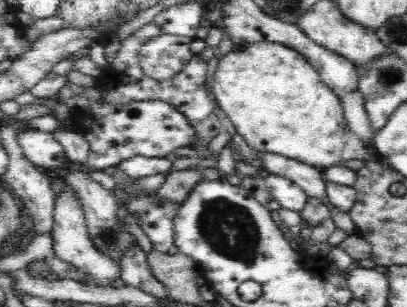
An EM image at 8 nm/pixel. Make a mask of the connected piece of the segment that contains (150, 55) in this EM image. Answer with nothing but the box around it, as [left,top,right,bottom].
[139,35,194,81]

